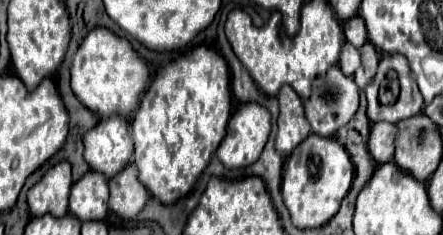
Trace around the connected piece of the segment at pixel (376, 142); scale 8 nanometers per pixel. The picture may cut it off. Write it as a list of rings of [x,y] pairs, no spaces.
[[[389,121],[373,123],[367,149],[369,149],[369,155],[375,159],[377,165],[385,165],[385,163],[393,161],[395,133],[397,133],[397,125],[395,123],[389,123]]]

